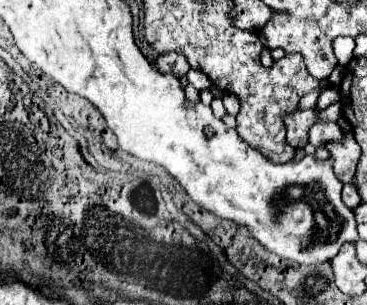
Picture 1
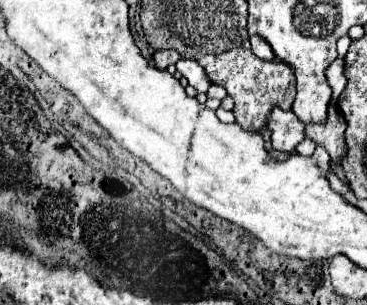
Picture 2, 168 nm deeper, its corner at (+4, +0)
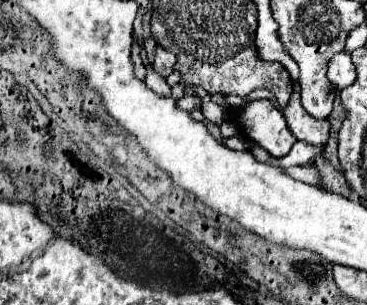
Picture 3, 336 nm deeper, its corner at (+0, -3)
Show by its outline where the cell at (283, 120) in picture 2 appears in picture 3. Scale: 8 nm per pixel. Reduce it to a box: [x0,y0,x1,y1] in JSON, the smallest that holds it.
[211,94,297,158]

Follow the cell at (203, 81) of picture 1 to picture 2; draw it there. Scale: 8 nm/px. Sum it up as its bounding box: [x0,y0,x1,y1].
[175,59,211,93]

